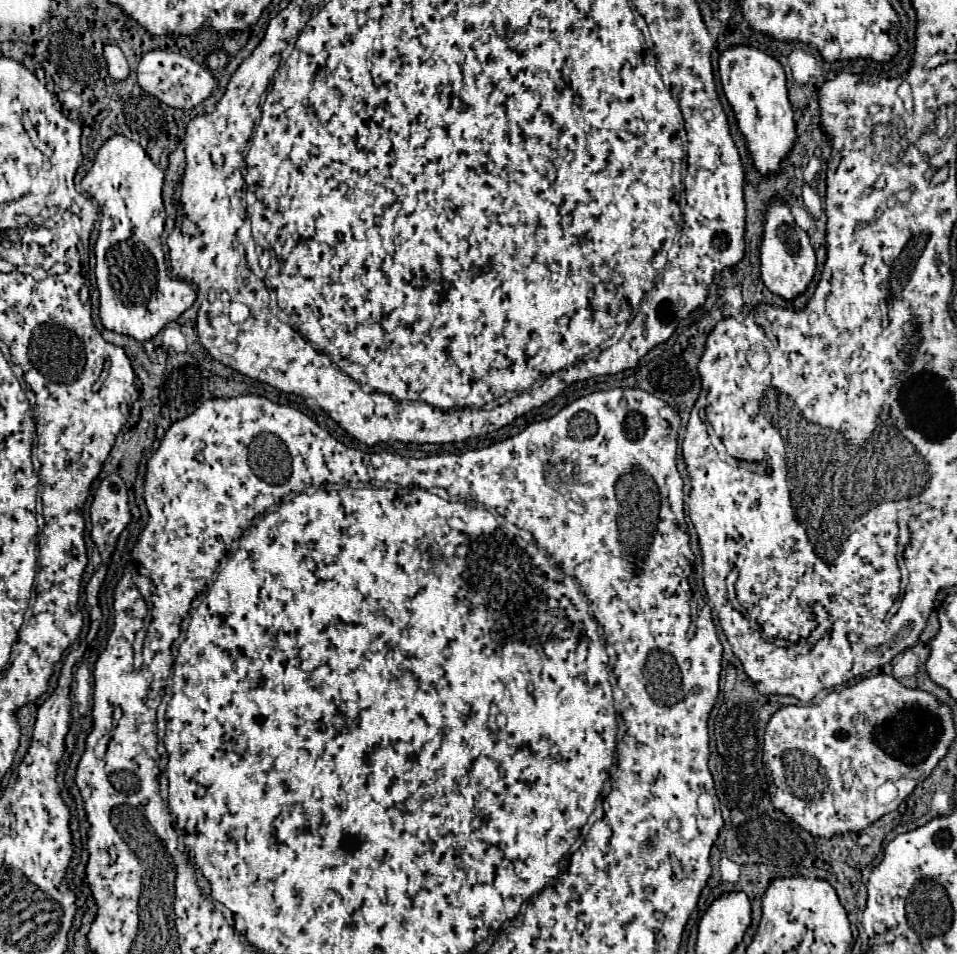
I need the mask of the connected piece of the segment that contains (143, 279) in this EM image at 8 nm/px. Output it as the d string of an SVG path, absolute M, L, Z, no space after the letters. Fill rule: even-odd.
M112 136L110 140L106 140L96 154L94 166L80 182L80 188L100 204L100 234L94 252L96 252L96 282L100 290L102 326L120 334L128 334L136 340L154 338L166 324L176 320L196 300L194 288L188 282L172 280L166 270L164 248L160 238L166 224L162 184L164 184L164 172L154 166L150 156L138 142L126 136Z

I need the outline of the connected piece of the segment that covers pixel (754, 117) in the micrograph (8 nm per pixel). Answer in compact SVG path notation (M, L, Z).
M752 46L726 48L718 60L724 94L736 114L740 132L746 136L754 166L762 172L778 172L780 160L790 152L796 140L792 108L788 102L786 76L782 64L770 54Z

